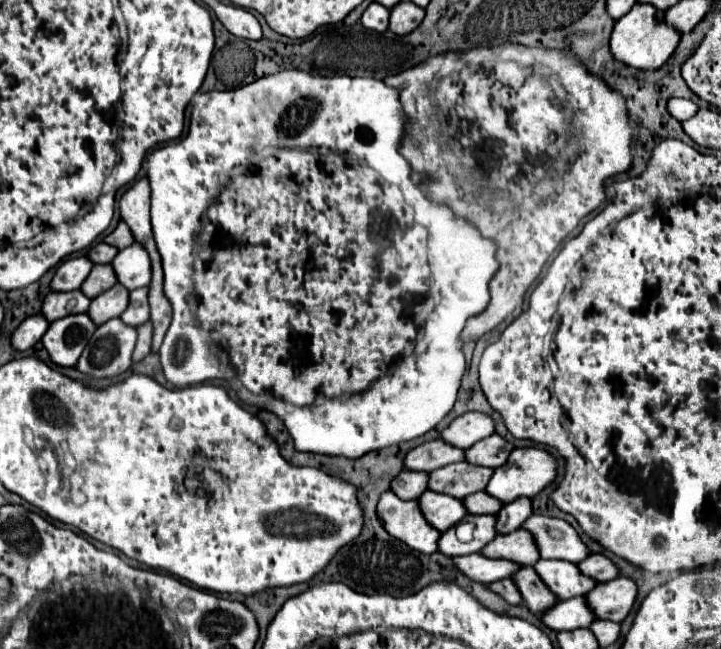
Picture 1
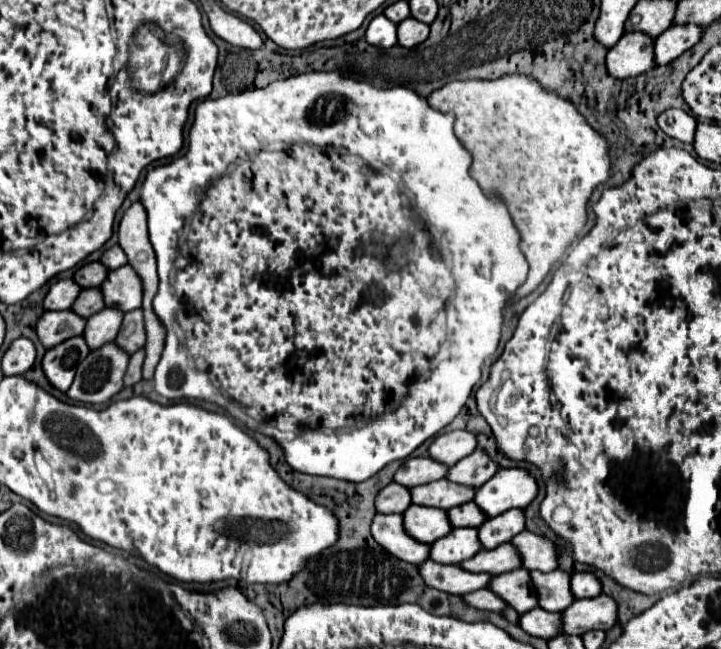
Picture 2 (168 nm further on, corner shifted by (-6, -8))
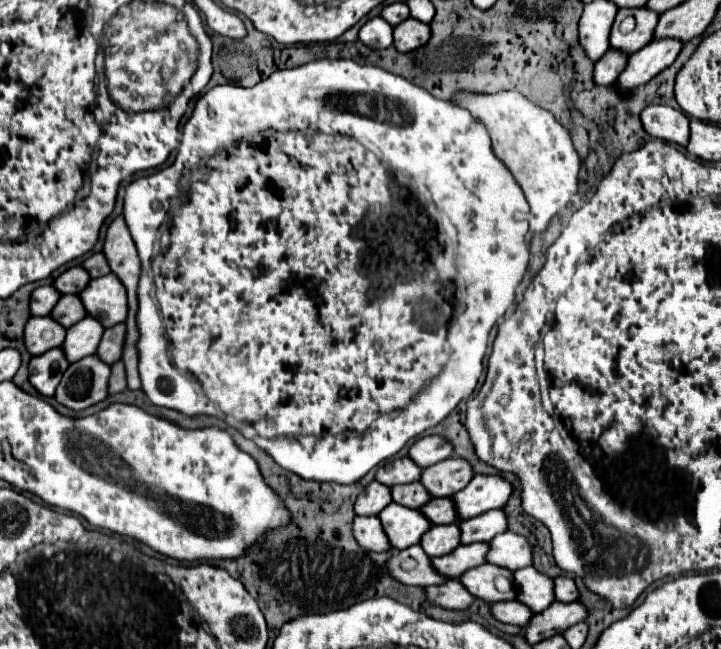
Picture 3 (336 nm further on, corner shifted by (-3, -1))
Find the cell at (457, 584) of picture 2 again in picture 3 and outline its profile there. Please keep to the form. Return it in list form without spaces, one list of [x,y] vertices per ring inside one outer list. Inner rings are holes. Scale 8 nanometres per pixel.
[[[415,544],[411,548],[405,548],[401,552],[393,552],[393,558],[389,560],[389,570],[395,580],[409,584],[409,586],[437,586],[445,584],[449,578],[439,574],[431,562],[431,558],[425,554],[425,550]]]

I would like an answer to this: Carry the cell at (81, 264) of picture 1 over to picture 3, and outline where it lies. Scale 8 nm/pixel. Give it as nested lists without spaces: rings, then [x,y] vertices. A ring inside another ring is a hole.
[[[39,286],[31,296],[31,314],[33,316],[47,316],[55,308],[57,300],[61,298],[59,290],[53,286]]]

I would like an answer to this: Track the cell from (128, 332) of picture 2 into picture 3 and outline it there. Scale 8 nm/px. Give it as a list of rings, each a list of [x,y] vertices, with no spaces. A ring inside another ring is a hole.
[[[125,322],[115,324],[115,326],[111,326],[111,328],[105,330],[97,354],[99,354],[101,360],[105,360],[107,364],[113,364],[115,360],[121,358],[123,342],[125,342]]]

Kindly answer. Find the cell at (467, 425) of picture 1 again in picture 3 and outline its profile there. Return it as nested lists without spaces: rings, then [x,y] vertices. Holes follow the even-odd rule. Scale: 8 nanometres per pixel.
[[[443,436],[419,438],[409,450],[409,458],[413,458],[421,468],[447,460],[451,454],[453,454],[453,444]]]

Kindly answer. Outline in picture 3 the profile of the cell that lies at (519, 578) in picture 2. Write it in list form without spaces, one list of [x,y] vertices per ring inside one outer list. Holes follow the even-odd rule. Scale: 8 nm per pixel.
[[[483,564],[479,568],[471,568],[467,570],[461,578],[465,588],[469,588],[471,594],[475,594],[477,598],[485,600],[485,602],[503,602],[503,600],[515,600],[517,598],[517,590],[513,586],[513,572],[495,564]],[[505,578],[509,584],[507,588],[497,588],[497,580]]]

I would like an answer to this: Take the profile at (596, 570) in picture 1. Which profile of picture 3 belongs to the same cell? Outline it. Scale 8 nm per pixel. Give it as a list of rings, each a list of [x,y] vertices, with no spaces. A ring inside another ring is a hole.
[[[559,576],[555,578],[555,598],[561,602],[573,602],[579,598],[579,590],[575,586],[573,578],[567,576]]]

